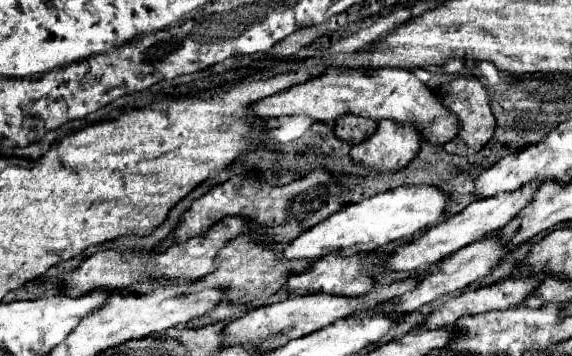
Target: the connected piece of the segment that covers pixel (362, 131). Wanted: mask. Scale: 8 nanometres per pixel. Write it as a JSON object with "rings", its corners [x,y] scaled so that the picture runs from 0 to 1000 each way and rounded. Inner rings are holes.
{"rings":[[[596,326],[586,343],[586,376],[610,404],[628,404],[659,365],[659,343],[631,326]]]}

